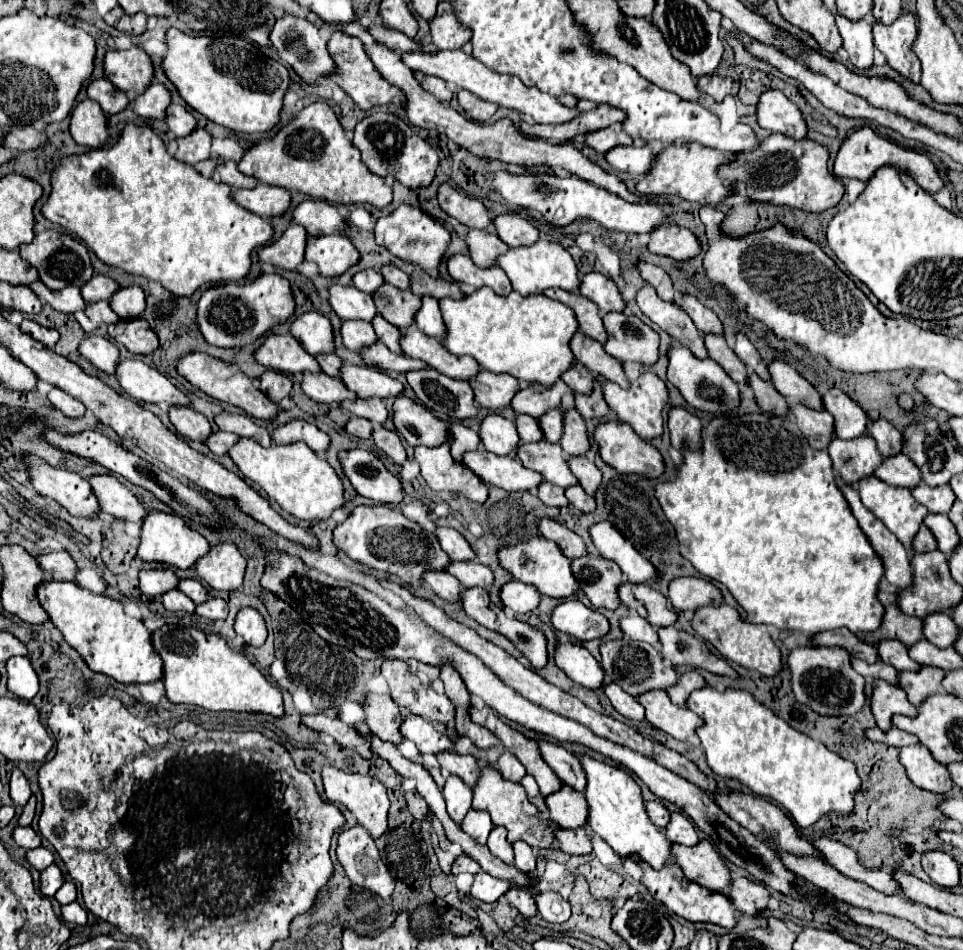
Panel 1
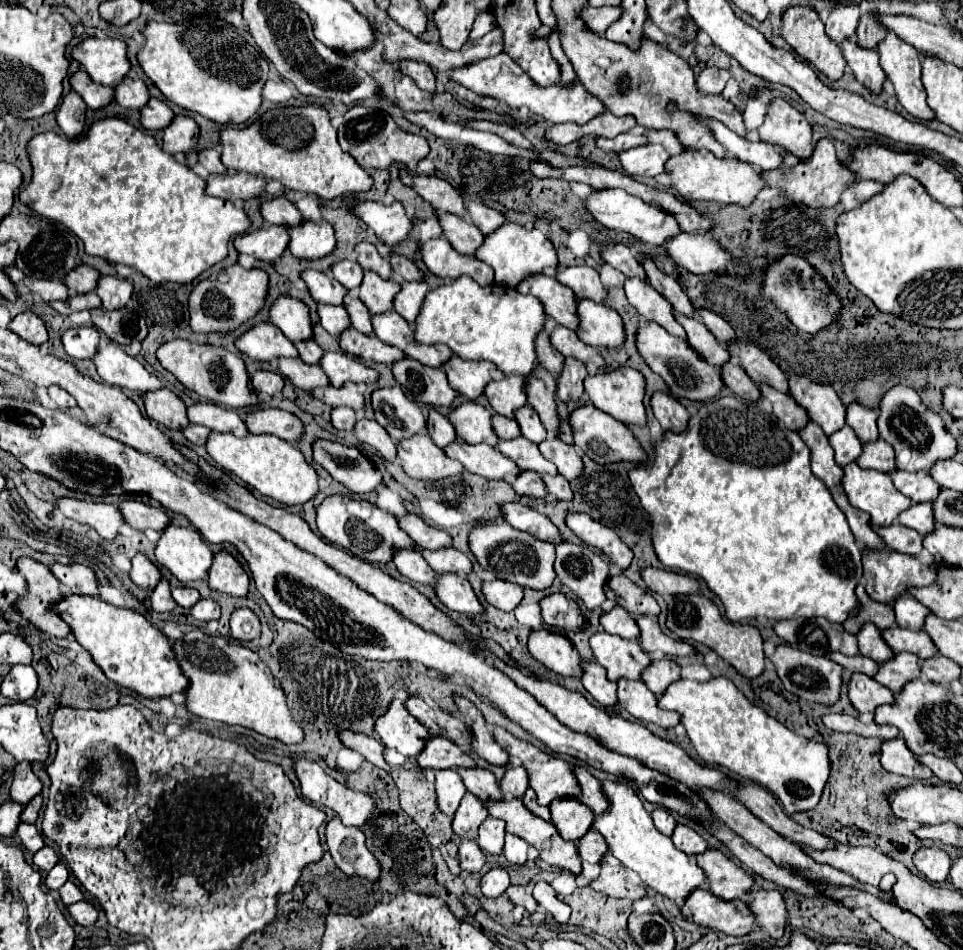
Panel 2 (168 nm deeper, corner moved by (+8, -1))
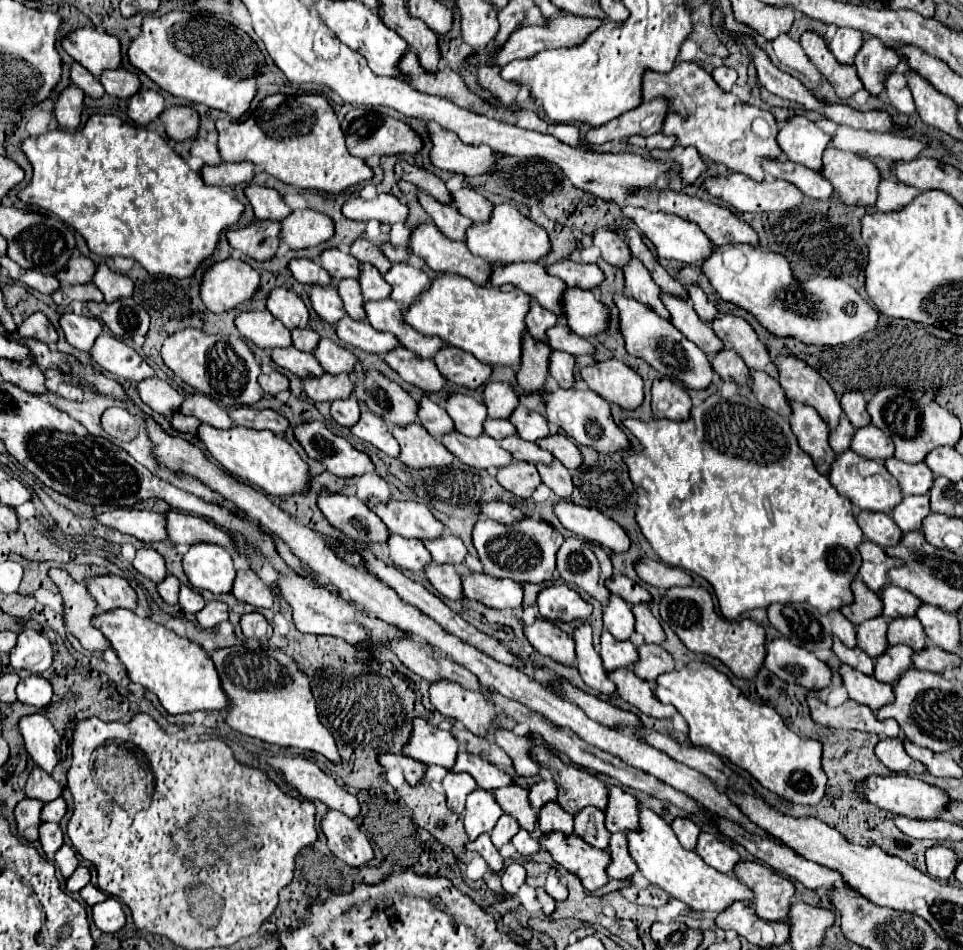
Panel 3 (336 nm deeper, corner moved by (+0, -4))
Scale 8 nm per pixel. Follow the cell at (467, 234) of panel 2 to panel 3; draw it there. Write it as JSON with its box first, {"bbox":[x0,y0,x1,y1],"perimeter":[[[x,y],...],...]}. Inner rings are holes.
{"bbox":[418,190,472,240],"perimeter":[[[418,190],[418,202],[422,204],[422,208],[432,216],[434,224],[440,228],[440,232],[452,240],[464,240],[464,232],[468,230],[468,224],[472,224],[472,220],[468,220],[466,216],[460,216],[460,212],[456,212],[456,208],[452,204],[442,204],[438,200],[434,200],[432,196],[428,196],[428,192]]]}

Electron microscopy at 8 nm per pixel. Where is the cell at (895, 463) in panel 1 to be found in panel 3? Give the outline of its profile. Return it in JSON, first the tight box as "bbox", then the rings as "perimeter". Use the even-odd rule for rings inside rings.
{"bbox":[850,424,894,462],"perimeter":[[[868,424],[864,428],[856,428],[856,434],[852,438],[850,448],[854,452],[860,452],[862,456],[868,456],[870,460],[878,460],[878,462],[884,462],[886,458],[894,456],[892,438],[886,436],[874,424]]]}

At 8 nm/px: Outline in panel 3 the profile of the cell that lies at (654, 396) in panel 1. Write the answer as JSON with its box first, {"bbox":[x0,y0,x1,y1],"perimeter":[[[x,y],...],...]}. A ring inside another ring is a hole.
{"bbox":[580,358,644,410],"perimeter":[[[616,358],[606,362],[594,362],[582,368],[580,374],[590,390],[622,408],[634,410],[644,400],[642,378]]]}

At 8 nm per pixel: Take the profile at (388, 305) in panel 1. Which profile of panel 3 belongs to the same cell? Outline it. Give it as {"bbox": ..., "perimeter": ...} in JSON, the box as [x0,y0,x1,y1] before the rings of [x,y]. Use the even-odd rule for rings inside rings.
{"bbox":[358,264,390,300],"perimeter":[[[360,264],[358,282],[362,288],[364,300],[382,300],[382,298],[390,296],[388,284],[384,284],[382,274],[376,272],[376,268],[372,268],[372,264]]]}

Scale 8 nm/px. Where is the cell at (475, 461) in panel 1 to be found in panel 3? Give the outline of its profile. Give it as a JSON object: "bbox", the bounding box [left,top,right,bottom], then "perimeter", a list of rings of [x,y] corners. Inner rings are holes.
{"bbox":[440,430,512,468],"perimeter":[[[452,430],[440,440],[460,462],[472,468],[502,468],[504,464],[512,462],[512,456],[504,448],[500,448],[496,440],[492,440],[486,434],[468,438]]]}

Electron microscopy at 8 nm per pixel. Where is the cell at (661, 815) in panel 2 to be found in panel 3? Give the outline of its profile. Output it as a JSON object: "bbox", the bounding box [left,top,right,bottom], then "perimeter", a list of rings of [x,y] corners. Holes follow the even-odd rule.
{"bbox":[672,818,700,850],"perimeter":[[[676,818],[672,822],[672,830],[676,832],[676,836],[684,848],[688,848],[688,850],[696,848],[700,826],[696,826],[690,818]]]}

